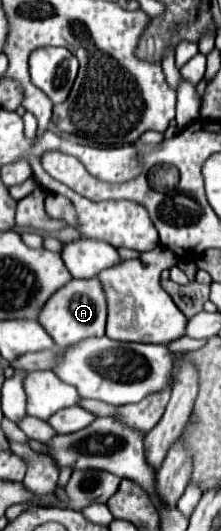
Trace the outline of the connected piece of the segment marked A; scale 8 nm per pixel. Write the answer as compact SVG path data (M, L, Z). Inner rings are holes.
M98 277L92 279L72 279L60 287L38 313L38 323L48 331L60 349L66 349L86 337L102 337L106 327L106 297Z

